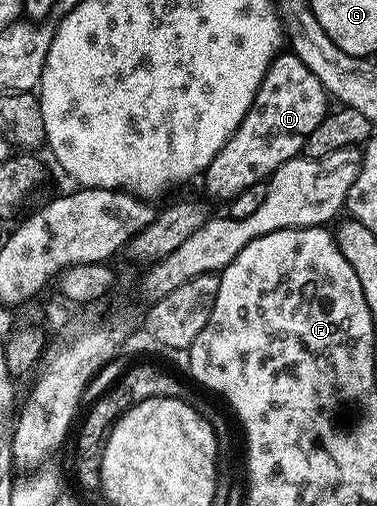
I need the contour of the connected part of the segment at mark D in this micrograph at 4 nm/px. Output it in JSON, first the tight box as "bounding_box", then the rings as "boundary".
{"bounding_box":[204,52,331,203],"boundary":[[[282,52],[267,68],[255,100],[239,128],[204,170],[205,190],[210,199],[228,203],[251,184],[265,182],[283,164],[304,151],[307,138],[331,110],[331,97],[314,72],[292,52]]]}

